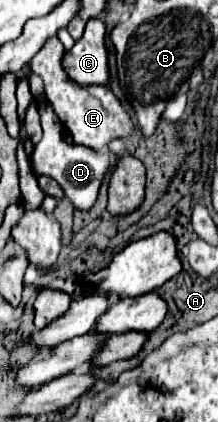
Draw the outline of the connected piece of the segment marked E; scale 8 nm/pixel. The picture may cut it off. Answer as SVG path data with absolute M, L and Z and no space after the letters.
M53 36L31 58L29 66L33 74L39 74L43 78L47 100L53 104L61 124L71 134L73 142L85 144L93 150L103 150L107 148L111 140L131 136L135 132L135 124L131 122L129 112L121 106L121 100L111 92L111 88L109 86L79 86L67 76L67 70L63 68L63 58L65 58L65 48L59 42L59 38Z

